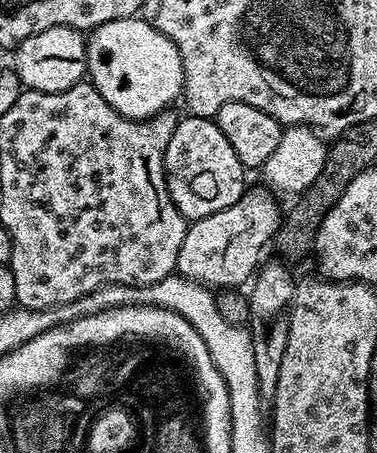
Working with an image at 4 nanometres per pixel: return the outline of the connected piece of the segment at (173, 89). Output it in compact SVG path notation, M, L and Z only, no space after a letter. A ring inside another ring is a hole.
M139 16L114 19L91 30L86 40L90 83L123 117L146 121L181 100L184 72L178 47L150 22Z

